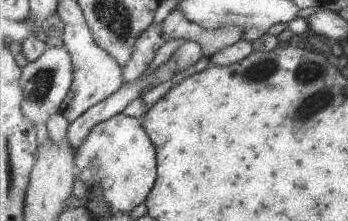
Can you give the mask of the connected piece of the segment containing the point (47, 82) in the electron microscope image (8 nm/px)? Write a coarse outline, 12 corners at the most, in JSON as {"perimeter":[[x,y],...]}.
{"perimeter":[[65,45],[23,62],[22,110],[34,124],[61,113],[74,76]]}

